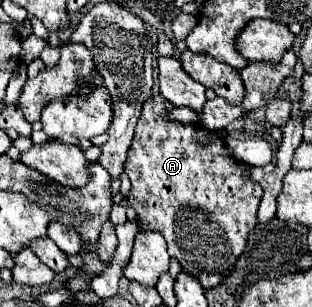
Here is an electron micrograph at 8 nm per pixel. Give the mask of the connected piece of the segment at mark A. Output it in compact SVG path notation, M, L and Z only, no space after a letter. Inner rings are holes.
M161 94L149 96L143 104L143 112L135 128L135 138L125 162L125 174L131 180L127 204L137 212L141 230L161 232L167 240L169 256L179 260L183 272L197 278L201 286L209 290L219 286L231 274L237 258L243 254L249 232L257 224L257 208L263 190L257 182L249 178L249 166L231 156L223 138L217 132L211 132L201 124L183 124L171 120L167 114L173 108L175 106ZM137 156L145 158L137 164Z

